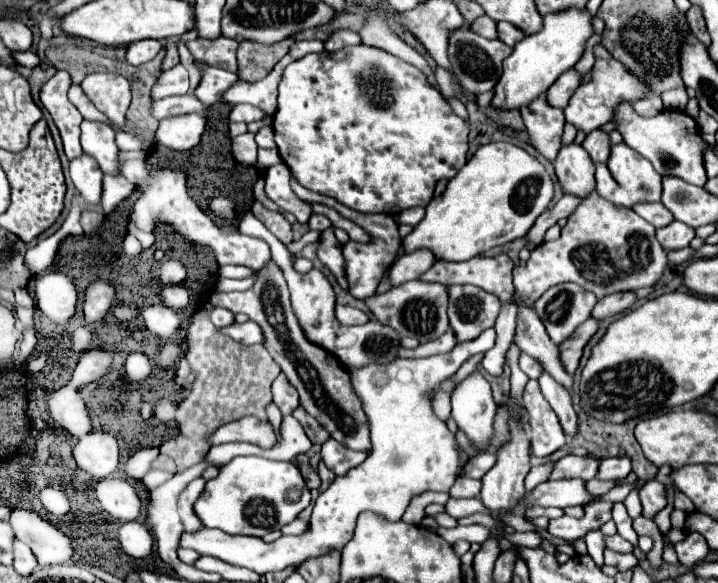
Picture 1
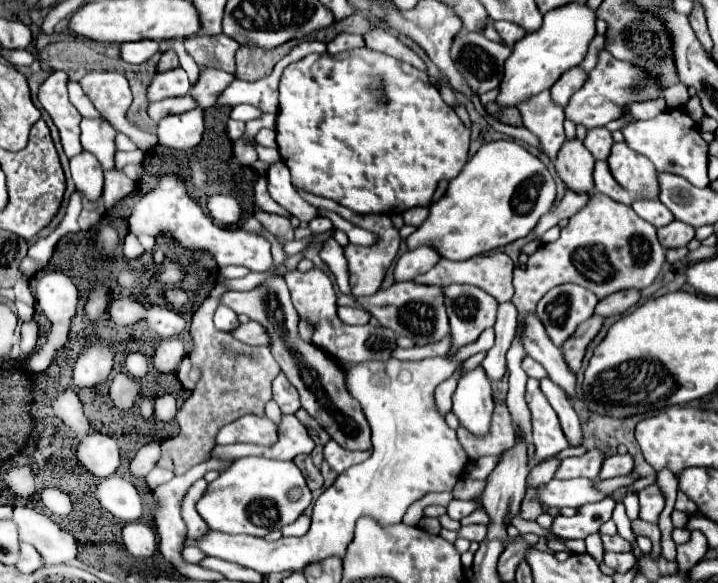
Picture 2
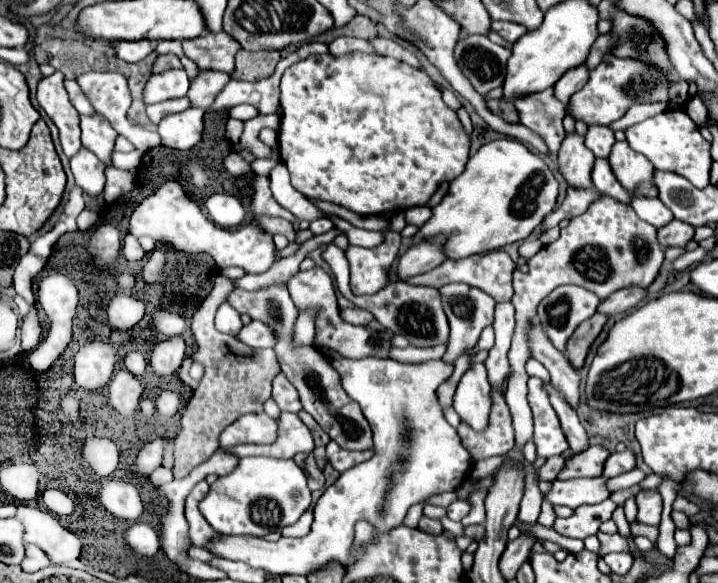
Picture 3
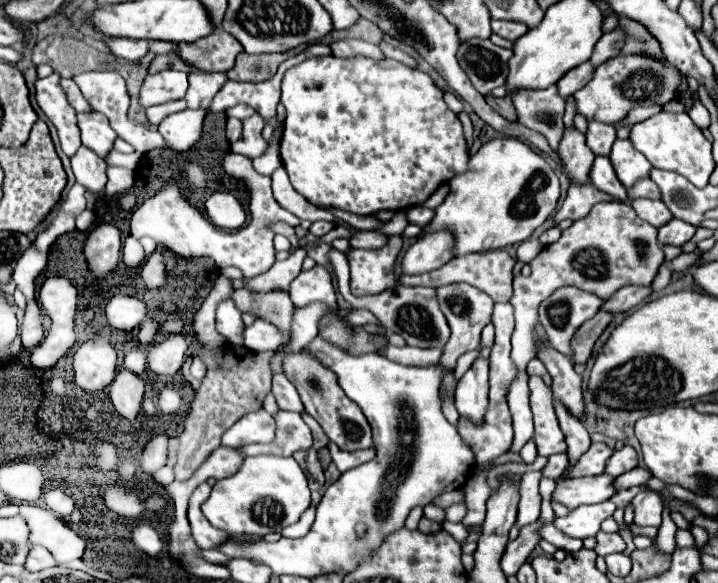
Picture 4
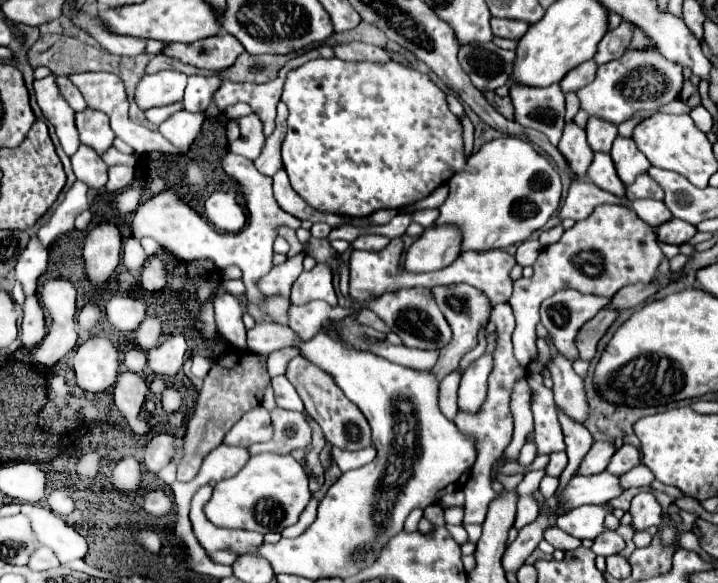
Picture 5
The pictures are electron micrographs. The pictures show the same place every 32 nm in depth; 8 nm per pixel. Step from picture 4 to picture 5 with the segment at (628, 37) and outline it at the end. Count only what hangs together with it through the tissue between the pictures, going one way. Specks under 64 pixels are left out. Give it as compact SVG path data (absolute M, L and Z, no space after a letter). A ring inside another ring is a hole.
M632 24L632 40L628 44L628 50L644 50L644 48L654 48L654 42L644 34L642 28Z

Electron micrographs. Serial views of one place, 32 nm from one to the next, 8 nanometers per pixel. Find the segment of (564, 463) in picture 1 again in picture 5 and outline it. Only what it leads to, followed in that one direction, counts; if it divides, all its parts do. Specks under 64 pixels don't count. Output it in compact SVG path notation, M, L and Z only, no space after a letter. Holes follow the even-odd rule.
M594 442L590 452L580 462L580 468L576 470L576 474L580 474L580 476L592 476L592 474L604 472L614 452L616 452L614 444L610 444L610 442Z

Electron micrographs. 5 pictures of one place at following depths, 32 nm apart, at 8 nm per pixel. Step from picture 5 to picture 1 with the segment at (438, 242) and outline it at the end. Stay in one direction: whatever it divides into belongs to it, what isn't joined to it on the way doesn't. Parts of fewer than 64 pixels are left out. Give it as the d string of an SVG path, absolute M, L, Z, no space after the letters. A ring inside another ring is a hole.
M416 250L410 254L402 254L390 268L390 274L388 274L390 286L400 286L408 280L420 278L434 262L436 258L428 250Z

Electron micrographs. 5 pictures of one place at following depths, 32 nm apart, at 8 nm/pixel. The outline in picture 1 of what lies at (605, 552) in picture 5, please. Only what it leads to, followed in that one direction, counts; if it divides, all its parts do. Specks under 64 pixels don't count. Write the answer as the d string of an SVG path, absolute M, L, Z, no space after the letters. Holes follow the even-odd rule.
M614 534L614 536L606 536L606 546L610 550L616 550L616 552L632 552L632 544L626 542L620 534Z

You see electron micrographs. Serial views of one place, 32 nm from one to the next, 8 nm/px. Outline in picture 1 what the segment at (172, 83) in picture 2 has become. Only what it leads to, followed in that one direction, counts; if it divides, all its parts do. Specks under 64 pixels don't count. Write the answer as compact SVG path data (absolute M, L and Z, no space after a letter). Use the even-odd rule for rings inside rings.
M178 64L176 68L164 70L158 84L152 88L152 98L164 98L164 96L174 96L174 94L186 94L188 92L188 70Z

